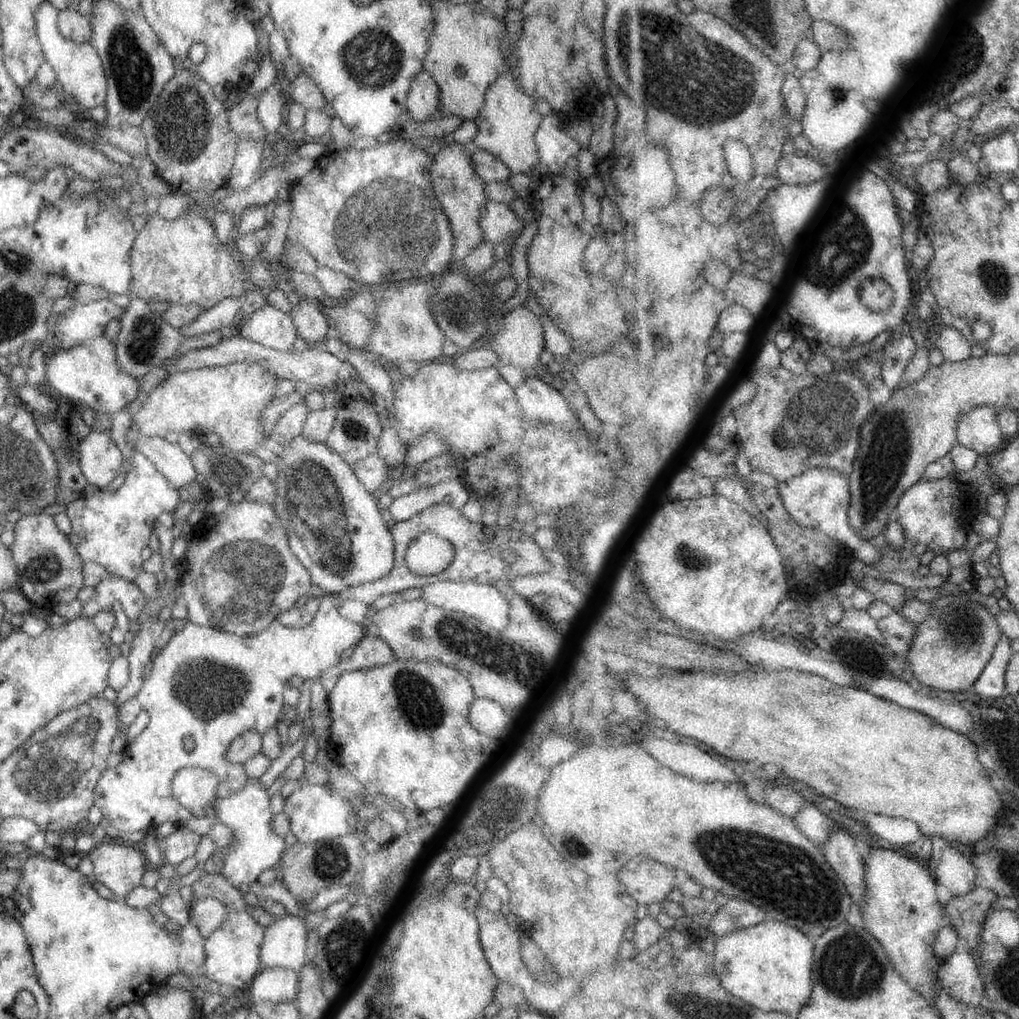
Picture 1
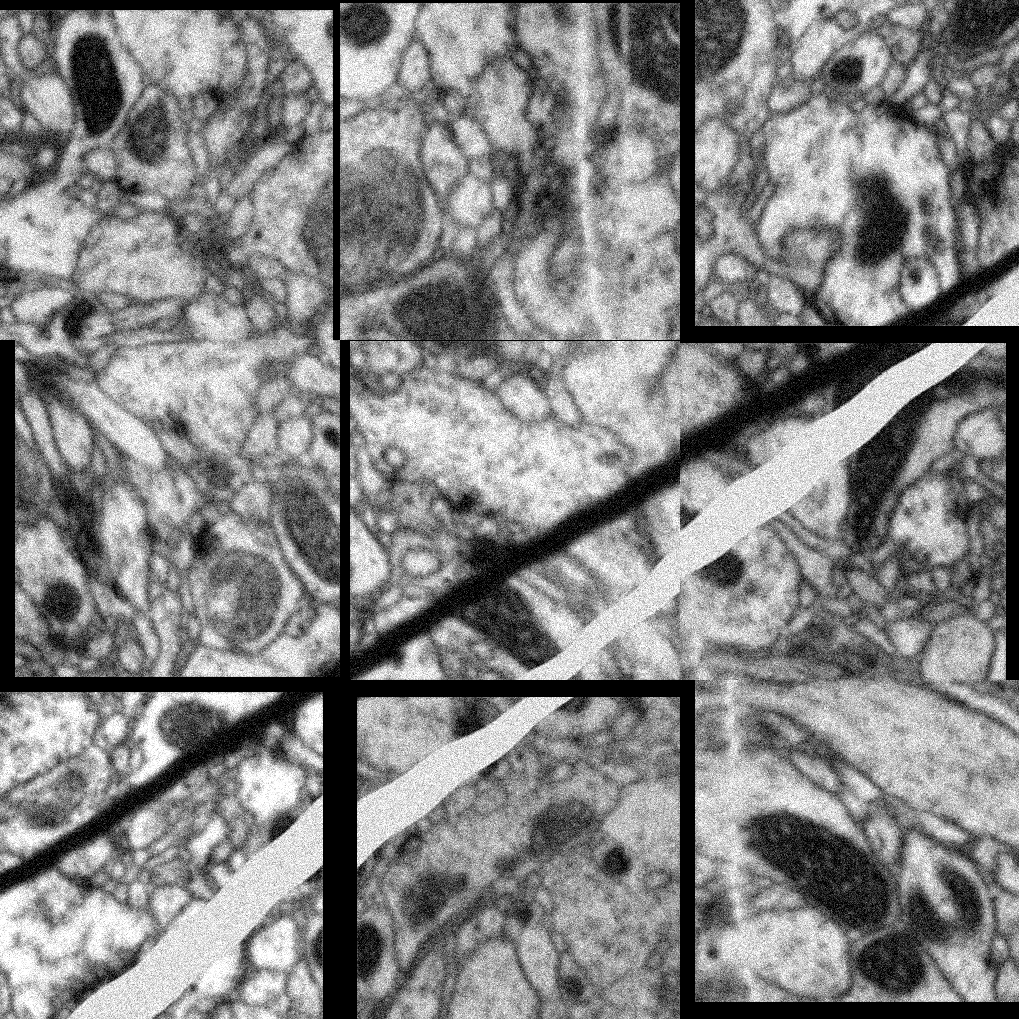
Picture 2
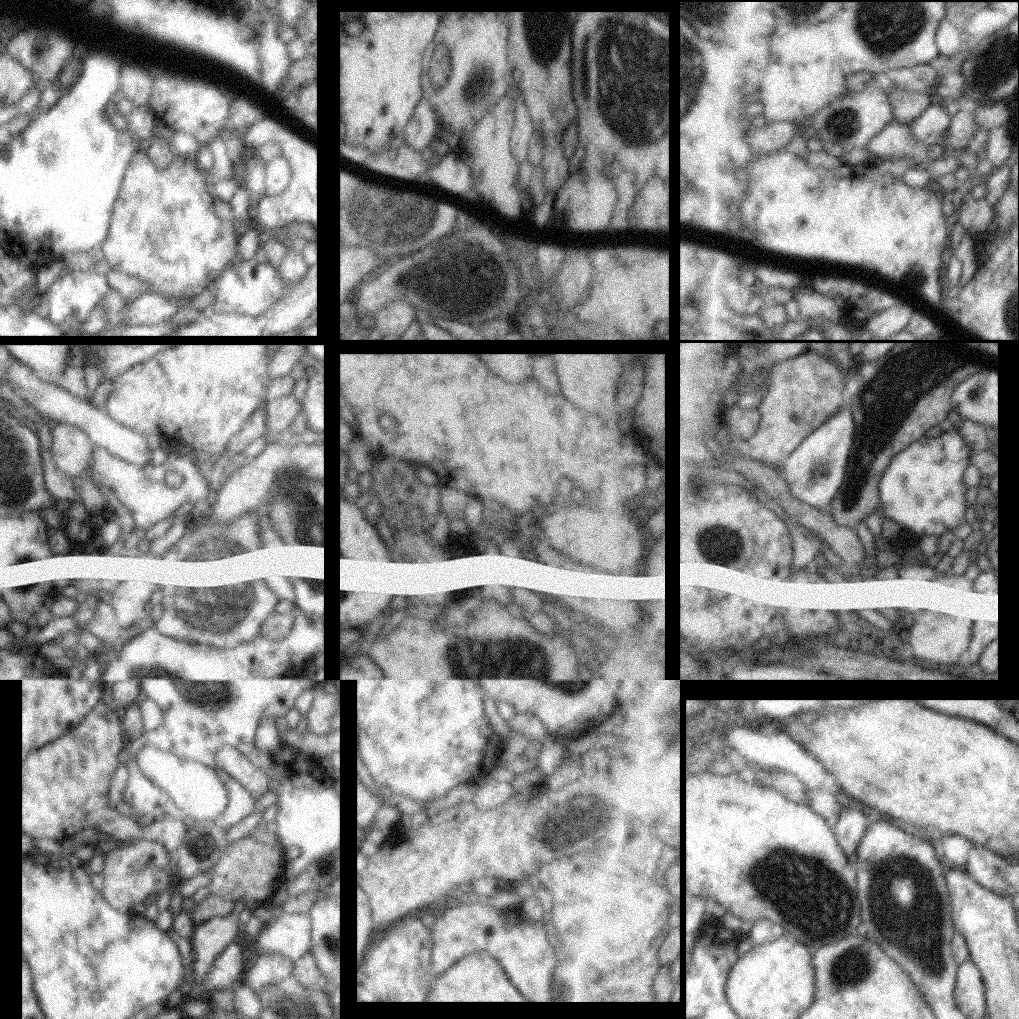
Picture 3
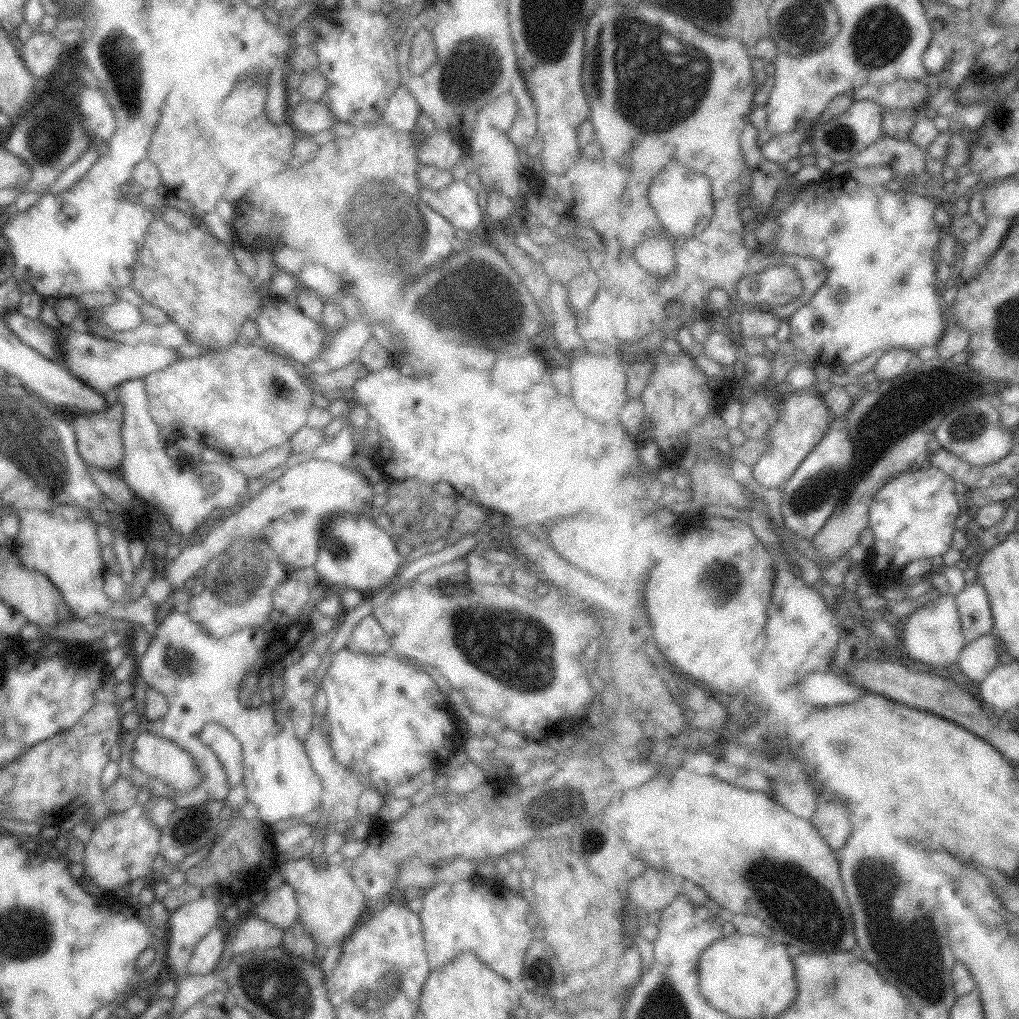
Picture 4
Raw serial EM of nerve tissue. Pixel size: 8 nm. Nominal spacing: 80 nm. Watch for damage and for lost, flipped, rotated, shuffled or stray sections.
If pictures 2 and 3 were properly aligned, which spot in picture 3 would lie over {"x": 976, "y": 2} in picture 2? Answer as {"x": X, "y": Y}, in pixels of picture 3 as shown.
{"x": 980, "y": 61}

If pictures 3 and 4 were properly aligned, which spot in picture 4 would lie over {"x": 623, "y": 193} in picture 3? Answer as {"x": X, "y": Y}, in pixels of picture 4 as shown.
{"x": 643, "y": 172}

